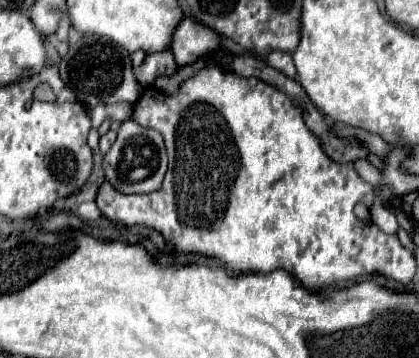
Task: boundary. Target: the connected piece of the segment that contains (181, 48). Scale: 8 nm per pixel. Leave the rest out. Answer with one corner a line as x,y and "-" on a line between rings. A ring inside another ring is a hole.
182,19
172,33
170,51
178,65
188,65
200,55
214,51
218,47
218,33
194,23
192,19

